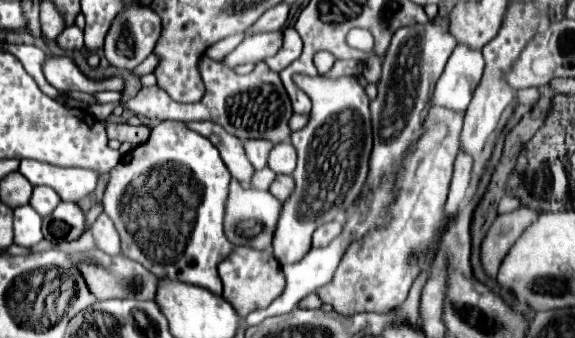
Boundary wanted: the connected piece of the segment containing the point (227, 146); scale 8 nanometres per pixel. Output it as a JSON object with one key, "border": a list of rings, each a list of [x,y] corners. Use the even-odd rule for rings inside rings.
{"border":[[[190,122],[188,128],[196,130],[202,136],[206,136],[218,148],[226,168],[230,170],[230,174],[238,182],[244,182],[244,184],[252,182],[254,168],[248,162],[248,158],[244,154],[244,148],[242,148],[242,142],[236,136],[228,134],[224,128],[220,128],[218,124],[212,124],[212,122],[194,122],[194,124]]]}

